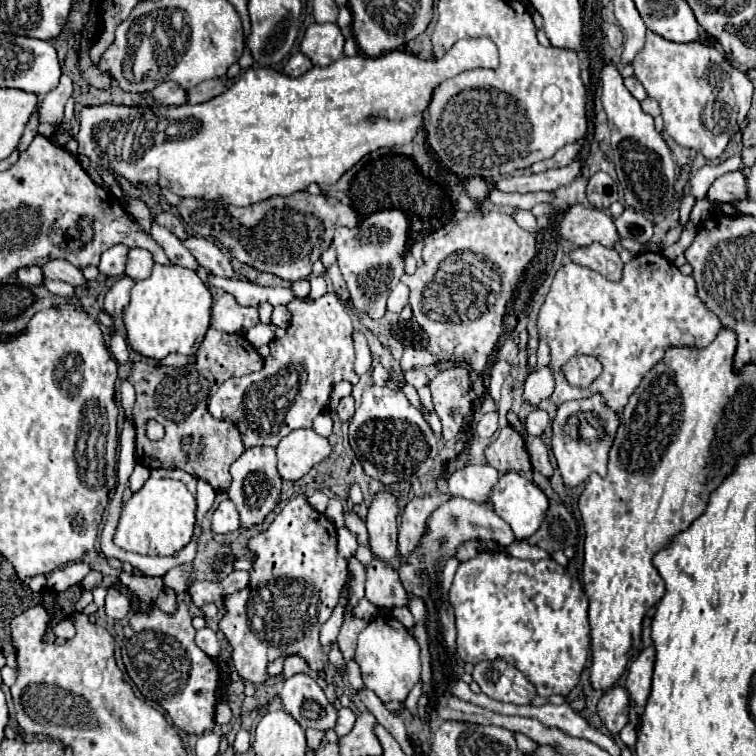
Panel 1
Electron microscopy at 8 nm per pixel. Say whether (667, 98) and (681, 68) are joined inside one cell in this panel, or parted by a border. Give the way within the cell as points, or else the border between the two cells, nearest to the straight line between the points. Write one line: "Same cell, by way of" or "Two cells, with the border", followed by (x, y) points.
Same cell, by way of (669, 81)

